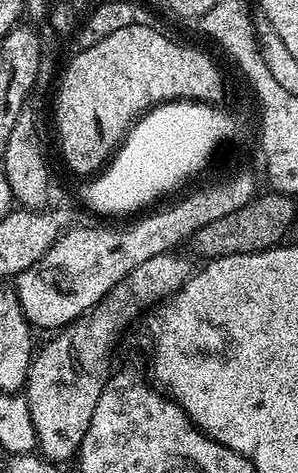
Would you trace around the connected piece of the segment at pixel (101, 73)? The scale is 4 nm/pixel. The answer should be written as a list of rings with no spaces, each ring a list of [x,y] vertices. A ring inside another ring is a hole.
[[[131,26],[121,28],[119,32],[113,32],[106,36],[106,40],[98,40],[90,48],[76,52],[72,58],[72,63],[64,70],[64,75],[60,78],[60,91],[56,94],[56,130],[60,133],[60,150],[64,153],[64,162],[76,174],[81,176],[92,176],[97,173],[112,158],[118,147],[124,140],[125,135],[132,129],[133,123],[141,115],[147,113],[152,107],[156,107],[165,102],[202,102],[211,104],[223,103],[224,98],[224,78],[220,75],[220,70],[203,54],[200,50],[195,50],[192,46],[179,46],[176,42],[171,42],[164,34],[159,34],[156,26]]]

